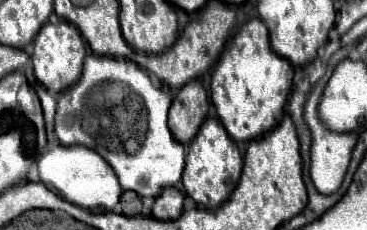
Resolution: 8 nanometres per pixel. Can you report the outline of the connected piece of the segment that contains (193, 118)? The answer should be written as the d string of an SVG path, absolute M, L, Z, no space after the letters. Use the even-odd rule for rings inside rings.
M190 80L178 90L168 114L168 126L174 138L186 144L198 132L198 126L204 122L206 112L208 94L202 86L202 80Z

